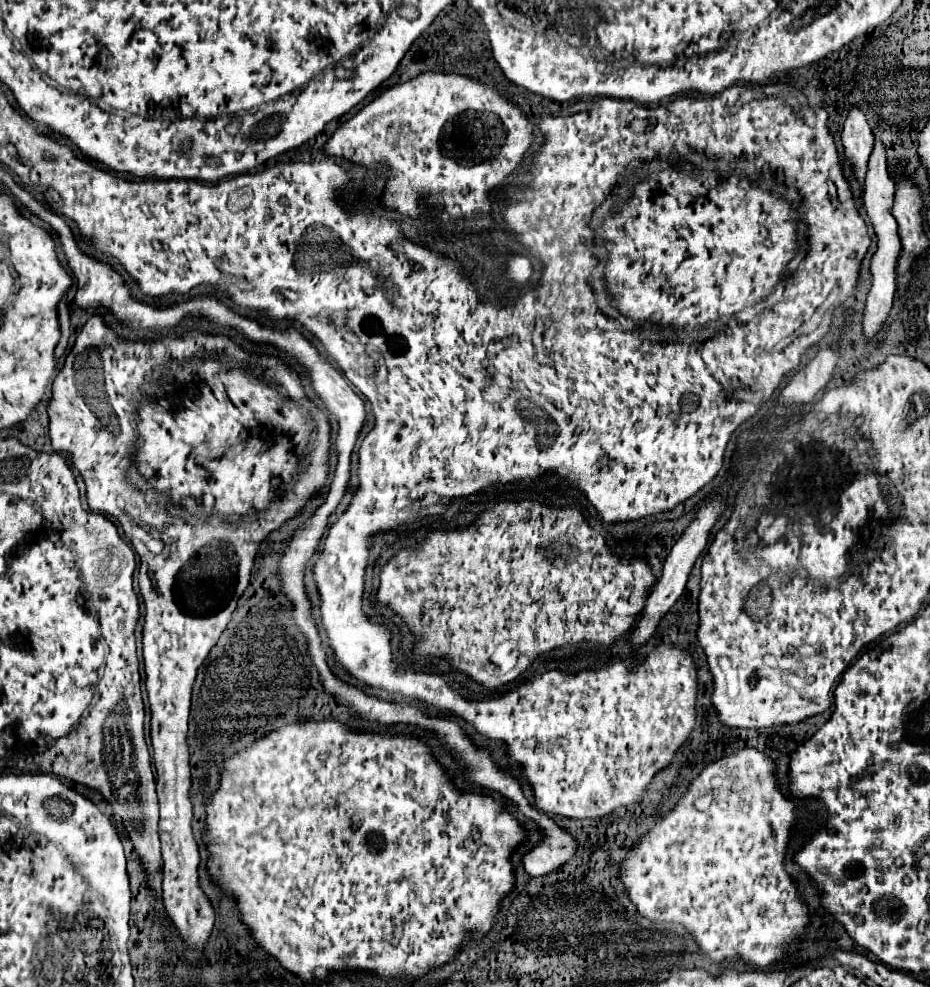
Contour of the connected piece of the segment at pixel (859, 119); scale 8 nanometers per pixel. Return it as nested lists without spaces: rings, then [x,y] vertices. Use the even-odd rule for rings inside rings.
[[[854,105],[848,111],[848,117],[844,121],[842,145],[844,145],[844,155],[852,161],[854,175],[860,183],[864,183],[868,155],[872,153],[872,143],[874,143],[874,135],[872,135],[872,129],[868,125],[868,119],[860,111],[860,107]]]

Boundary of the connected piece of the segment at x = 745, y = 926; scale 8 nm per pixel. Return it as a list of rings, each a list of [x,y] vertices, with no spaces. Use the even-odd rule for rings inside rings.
[[[742,749],[708,763],[674,811],[630,849],[620,871],[628,897],[646,919],[682,923],[696,939],[700,953],[712,961],[744,957],[750,965],[764,969],[780,961],[788,945],[800,939],[808,927],[808,909],[796,891],[796,883],[784,869],[790,829],[802,815],[806,811],[796,815],[794,801],[780,793],[774,763],[762,751]]]

